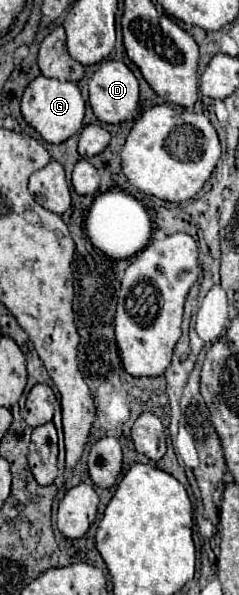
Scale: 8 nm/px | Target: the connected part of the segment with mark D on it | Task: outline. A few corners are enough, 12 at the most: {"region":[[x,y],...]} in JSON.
{"region":[[104,61],[88,81],[104,123],[138,107],[138,79],[122,61]]}

